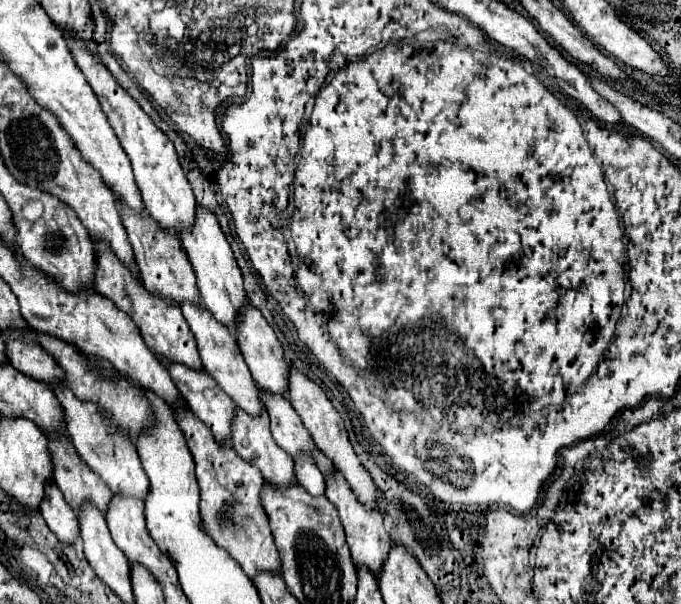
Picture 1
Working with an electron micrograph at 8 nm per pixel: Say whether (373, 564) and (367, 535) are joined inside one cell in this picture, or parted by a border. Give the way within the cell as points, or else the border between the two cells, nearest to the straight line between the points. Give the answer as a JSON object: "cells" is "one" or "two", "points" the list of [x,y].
{"cells":"one","points":[[370,550]]}

